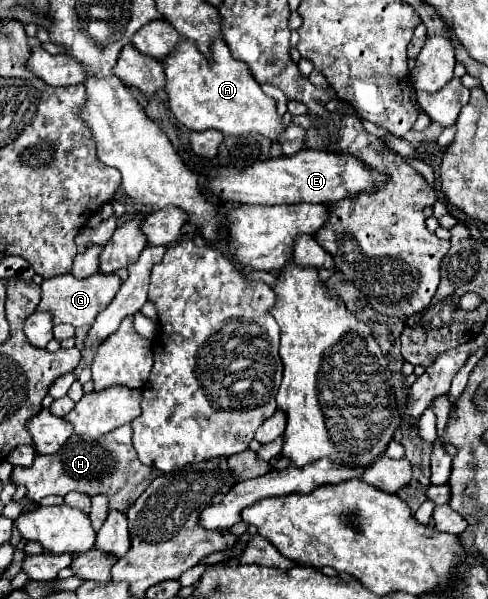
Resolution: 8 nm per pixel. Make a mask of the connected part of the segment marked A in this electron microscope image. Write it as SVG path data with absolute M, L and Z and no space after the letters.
M184 39L162 65L170 111L184 127L192 131L216 129L224 137L258 133L272 143L278 143L278 135L282 135L282 129L286 127L276 111L276 101L260 89L252 73L246 69L246 63L230 55L230 49L222 39L212 43L212 65L188 39Z

